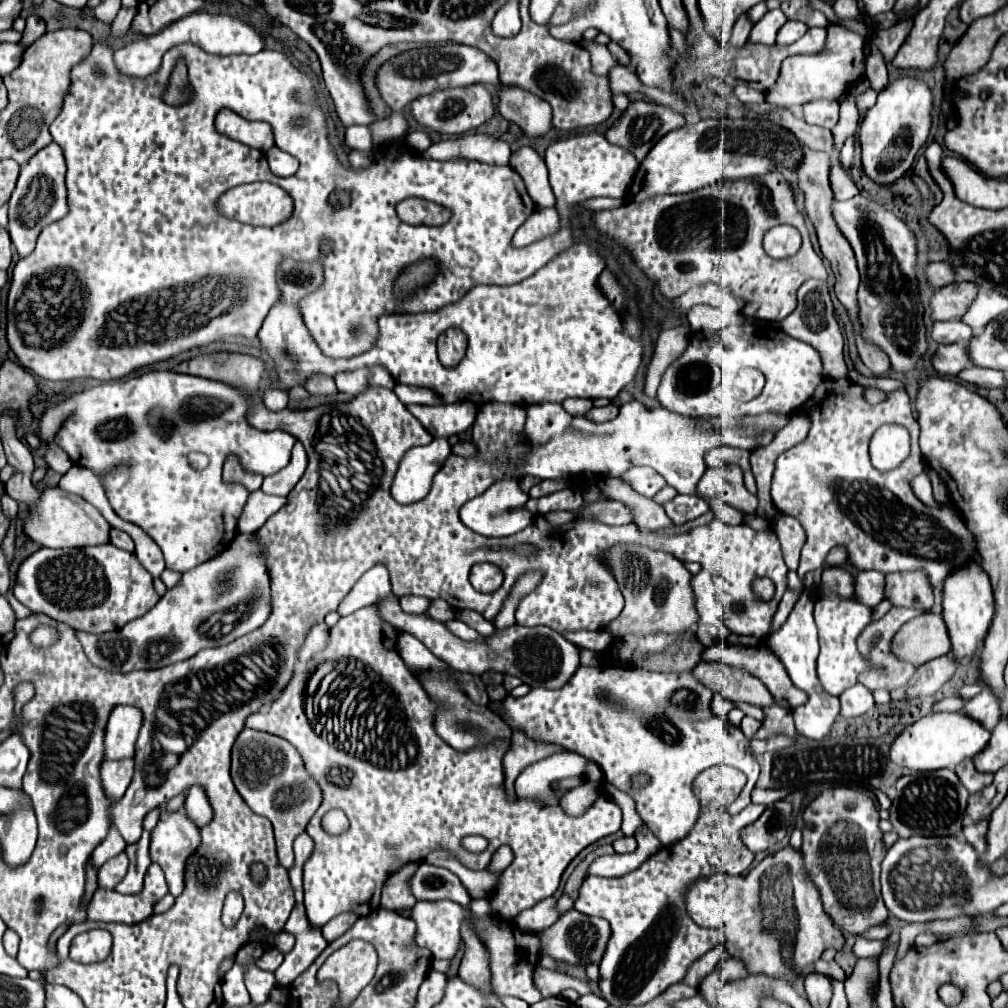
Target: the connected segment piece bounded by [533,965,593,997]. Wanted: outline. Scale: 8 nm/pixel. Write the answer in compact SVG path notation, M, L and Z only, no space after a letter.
M539 965L535 967L533 981L535 981L535 985L537 985L537 989L541 991L543 997L553 997L565 987L573 987L575 991L579 991L579 995L593 993L591 987L589 987L589 981L581 981L581 979L575 979L575 977L569 977L569 975L557 975L555 971L545 971Z

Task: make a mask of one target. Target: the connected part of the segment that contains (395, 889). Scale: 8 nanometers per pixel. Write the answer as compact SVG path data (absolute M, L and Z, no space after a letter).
M417 862L409 863L387 879L382 888L380 907L397 911L411 909L415 905L417 900L411 894L409 880L417 868Z

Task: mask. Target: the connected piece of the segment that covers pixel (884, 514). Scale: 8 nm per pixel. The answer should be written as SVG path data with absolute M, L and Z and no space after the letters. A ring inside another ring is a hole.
M841 379L841 383L827 383L827 385L823 383L821 387L817 387L817 391L801 409L805 409L805 413L813 417L813 427L809 429L809 435L803 443L791 447L777 459L771 485L771 497L777 509L785 515L797 517L807 533L807 541L801 551L801 563L797 569L801 581L805 579L807 571L815 571L825 565L825 557L835 545L845 545L849 549L849 561L863 571L875 569L881 573L895 573L895 571L921 569L931 581L931 585L943 585L951 573L967 567L969 563L979 561L977 541L973 533L965 527L963 519L955 515L947 505L927 507L925 503L919 501L919 497L911 489L913 477L917 477L925 469L923 467L925 459L919 449L921 429L917 419L913 419L911 401L905 391L893 391L887 395L885 403L869 405L863 399L863 391L857 383ZM883 423L903 425L911 433L911 455L903 461L901 467L887 473L877 471L871 465L867 453L871 435Z

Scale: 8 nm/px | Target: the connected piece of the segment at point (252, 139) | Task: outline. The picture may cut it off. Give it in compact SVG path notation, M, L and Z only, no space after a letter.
M221 111L221 115L215 119L215 127L221 135L259 151L269 151L275 145L271 127L267 123L249 123L233 115L233 111Z

